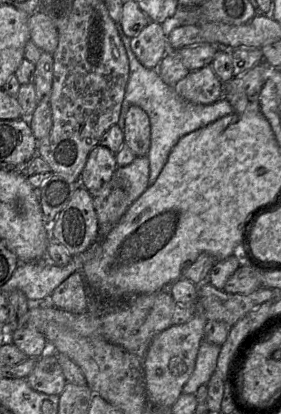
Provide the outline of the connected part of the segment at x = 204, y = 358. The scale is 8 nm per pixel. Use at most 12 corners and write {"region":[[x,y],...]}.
{"region":[[203,339],[182,394],[195,394],[216,370],[221,346]]}

